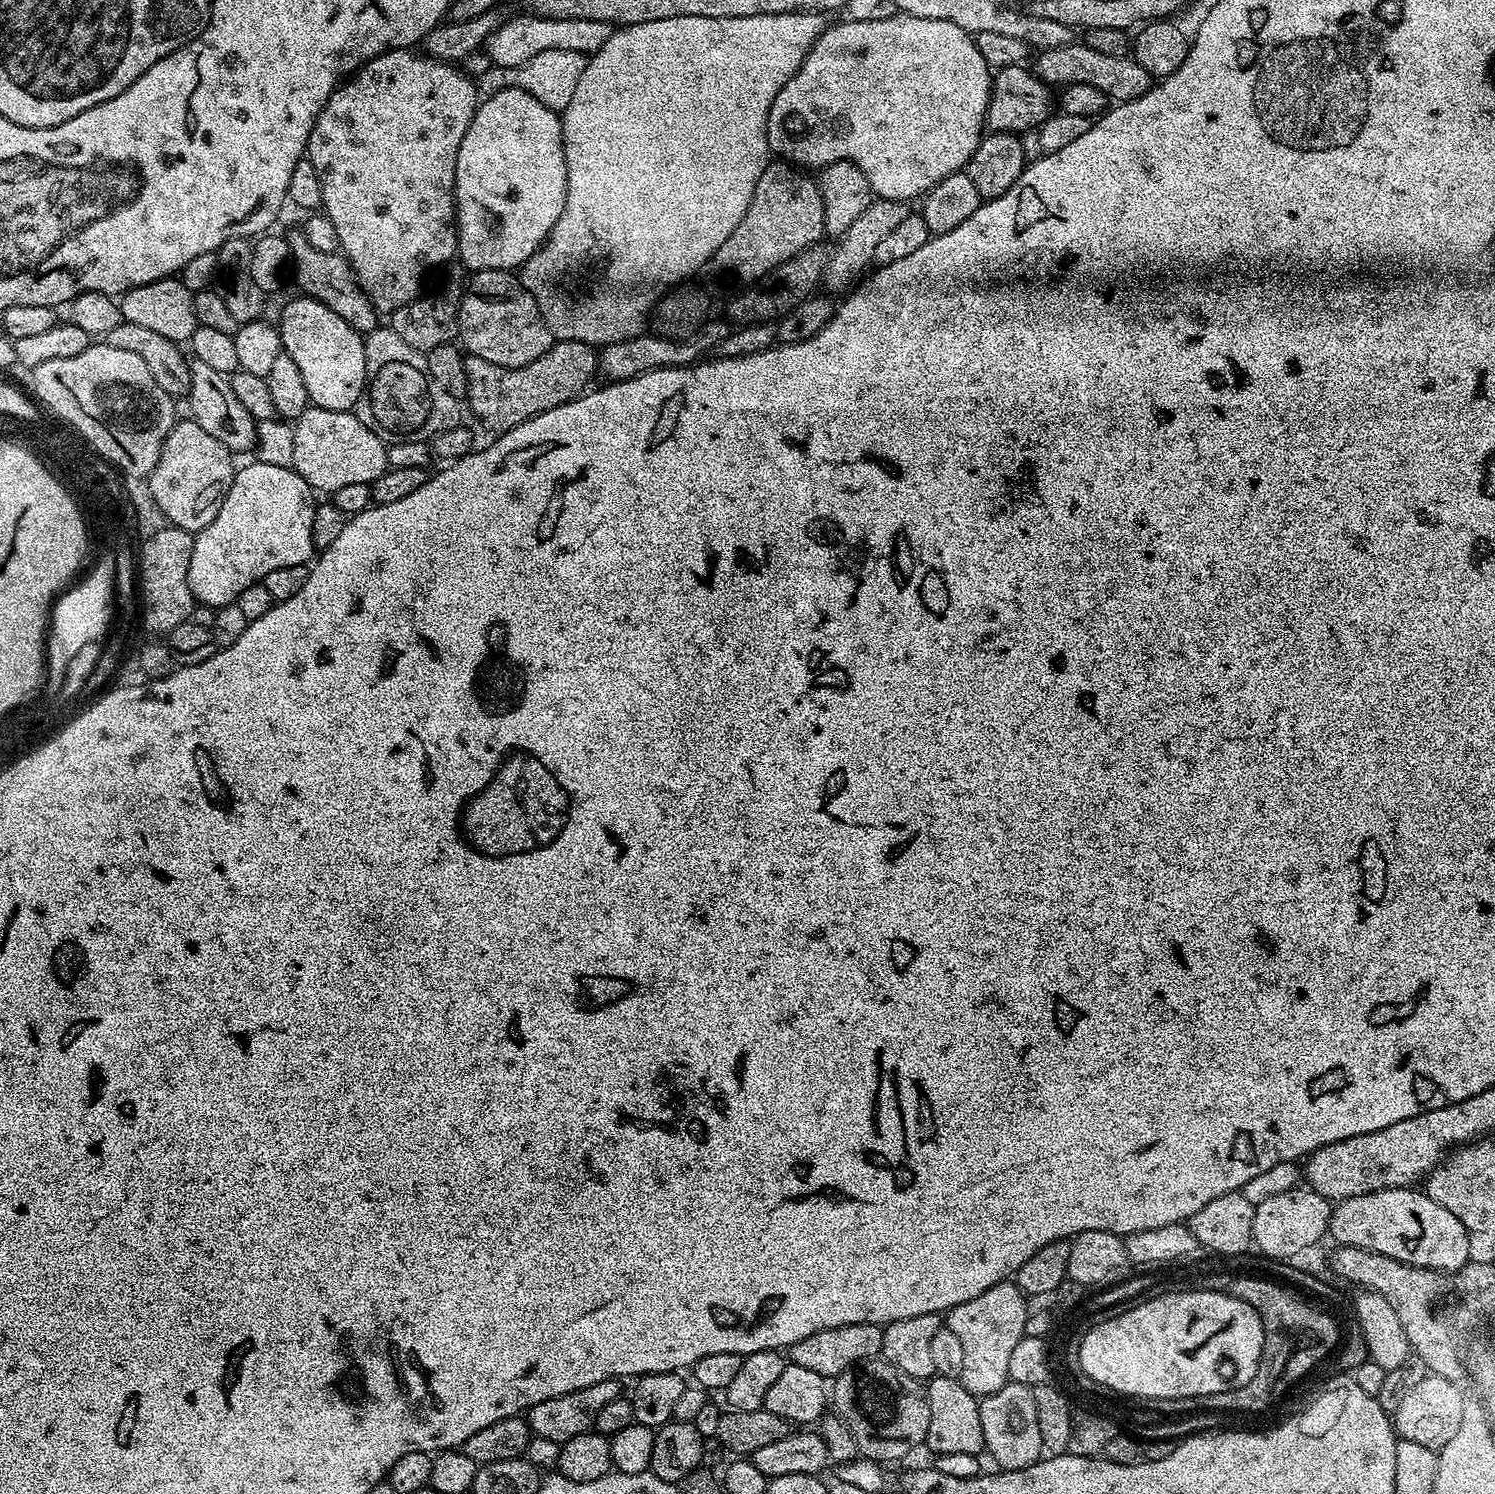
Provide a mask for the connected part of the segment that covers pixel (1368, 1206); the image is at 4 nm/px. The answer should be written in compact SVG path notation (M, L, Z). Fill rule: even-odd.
M1415 1187L1383 1188L1370 1194L1358 1194L1352 1198L1339 1201L1332 1209L1332 1217L1328 1223L1330 1236L1336 1239L1337 1245L1358 1246L1371 1252L1384 1254L1386 1258L1394 1258L1403 1264L1414 1267L1433 1268L1434 1271L1456 1272L1470 1260L1468 1239L1470 1233L1462 1222L1446 1206L1438 1206L1428 1197L1427 1191L1415 1192Z

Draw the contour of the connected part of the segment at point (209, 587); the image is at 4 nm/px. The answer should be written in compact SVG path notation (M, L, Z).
M253 462L245 468L237 467L232 477L232 485L218 510L214 522L210 522L201 532L195 533L192 553L188 563L188 588L193 601L220 608L223 604L234 604L238 594L246 586L259 584L278 566L298 566L308 564L314 556L312 542L312 513L314 500L311 500L308 483L297 474L293 467L270 466Z

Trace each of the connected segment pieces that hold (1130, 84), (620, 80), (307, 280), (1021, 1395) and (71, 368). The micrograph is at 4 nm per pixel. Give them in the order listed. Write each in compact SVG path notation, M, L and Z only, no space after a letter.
M1073 42L1057 48L1046 48L1039 53L1034 63L1034 71L1049 86L1085 84L1098 86L1105 96L1116 102L1137 100L1142 94L1152 89L1154 78L1131 55L1115 56L1102 54L1102 50L1094 50L1089 44Z
M787 12L786 14L754 14L746 18L706 18L705 16L675 16L658 18L654 22L638 22L617 27L610 38L587 57L582 78L575 87L571 101L562 112L560 125L564 139L566 166L566 203L558 218L561 230L568 228L568 244L572 247L574 266L569 268L528 268L520 265L518 275L522 287L538 302L538 310L556 340L577 340L583 344L615 346L623 340L632 340L645 331L650 313L665 292L683 285L726 242L729 231L742 222L754 186L762 178L762 170L770 163L768 146L768 115L774 98L794 78L814 42L824 33L825 17L819 12Z
M300 230L287 233L286 239L288 251L294 261L294 272L296 268L296 284L300 287L299 291L305 296L330 306L330 310L334 310L334 314L338 314L338 318L345 320L356 332L361 334L372 332L378 326L378 320L376 320L378 313L372 307L372 301L364 293L364 289L356 281L352 267L348 265L343 255L314 250L314 246L306 242L303 231Z
M1007 1383L1002 1390L980 1400L982 1438L984 1452L992 1455L997 1469L1009 1472L1022 1470L1036 1464L1045 1455L1042 1433L1038 1431L1038 1406L1034 1406L1034 1394L1027 1384Z
M92 342L86 350L82 350L82 354L74 354L74 358L54 358L50 362L42 362L42 366L31 369L30 376L32 388L36 391L35 399L40 399L45 409L56 407L56 411L72 420L89 440L95 441L96 446L107 453L106 459L125 477L147 478L152 475L164 439L178 421L173 396L166 394L166 390L154 382L146 362L142 362L138 354L118 350L118 346L110 346L106 342Z

